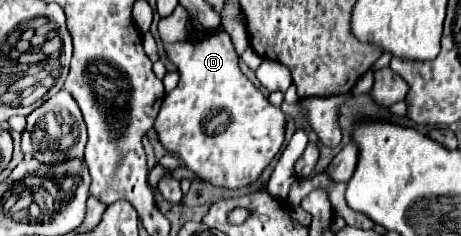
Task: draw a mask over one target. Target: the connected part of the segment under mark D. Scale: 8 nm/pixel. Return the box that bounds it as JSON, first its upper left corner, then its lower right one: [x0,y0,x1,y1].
[154,30,284,190]

